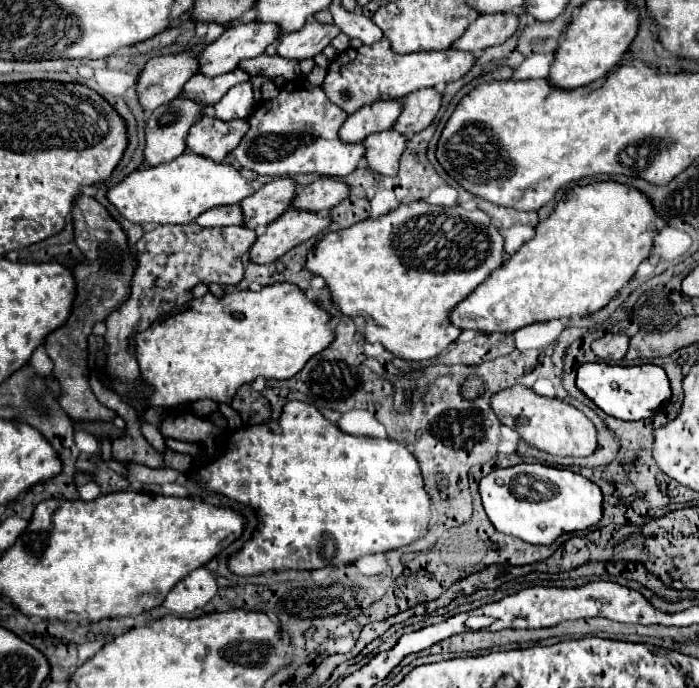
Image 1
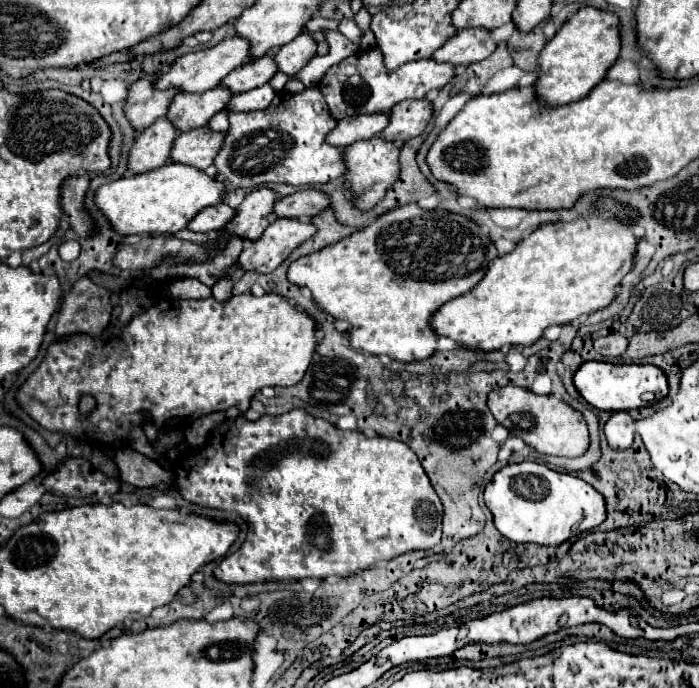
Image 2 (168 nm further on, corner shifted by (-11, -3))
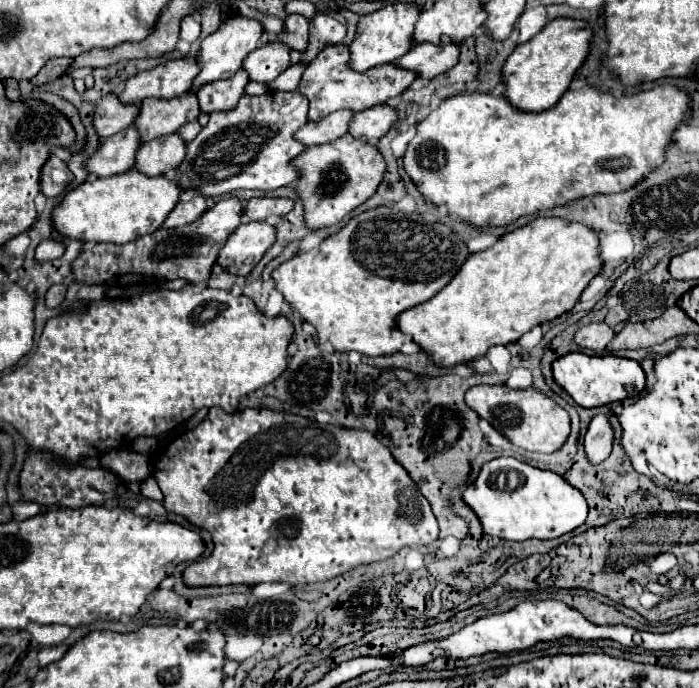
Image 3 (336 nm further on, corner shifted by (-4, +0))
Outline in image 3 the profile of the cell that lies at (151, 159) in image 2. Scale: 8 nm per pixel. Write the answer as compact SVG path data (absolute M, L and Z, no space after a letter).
M133 126L117 132L115 136L109 136L101 140L95 154L91 154L85 162L85 170L95 176L113 176L121 174L131 168L133 164L133 152L137 152L141 140L137 140L137 132L133 132Z

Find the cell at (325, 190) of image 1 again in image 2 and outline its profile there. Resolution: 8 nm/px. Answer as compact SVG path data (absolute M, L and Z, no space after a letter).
M304 189L280 199L274 207L276 217L316 217L330 207L330 195L318 189Z

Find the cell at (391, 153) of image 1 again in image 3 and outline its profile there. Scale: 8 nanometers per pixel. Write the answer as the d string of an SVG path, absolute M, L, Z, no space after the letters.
M349 134L323 146L305 148L297 158L291 160L291 166L299 172L295 192L303 202L305 226L311 230L337 224L351 210L361 206L375 194L385 172L385 160L381 152Z

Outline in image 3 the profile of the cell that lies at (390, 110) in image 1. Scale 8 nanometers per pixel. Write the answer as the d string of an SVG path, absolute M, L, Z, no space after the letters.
M345 110L333 112L333 114L317 120L317 122L303 124L293 136L305 148L319 146L319 144L325 144L325 142L333 142L333 140L341 138L343 134L347 134L351 118L353 118L353 112L345 112Z

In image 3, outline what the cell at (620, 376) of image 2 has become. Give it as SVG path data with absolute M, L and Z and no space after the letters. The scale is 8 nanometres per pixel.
M585 352L565 354L551 364L551 370L553 370L553 380L575 400L577 406L583 408L597 408L617 400L625 400L629 394L627 388L633 388L633 394L645 388L645 374L641 366L635 360L619 358L613 354L607 356L589 356Z

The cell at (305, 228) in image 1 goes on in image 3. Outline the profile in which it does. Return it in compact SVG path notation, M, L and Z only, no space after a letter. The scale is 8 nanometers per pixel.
M267 222L239 224L229 234L217 256L217 264L235 276L247 276L275 242L275 228Z

